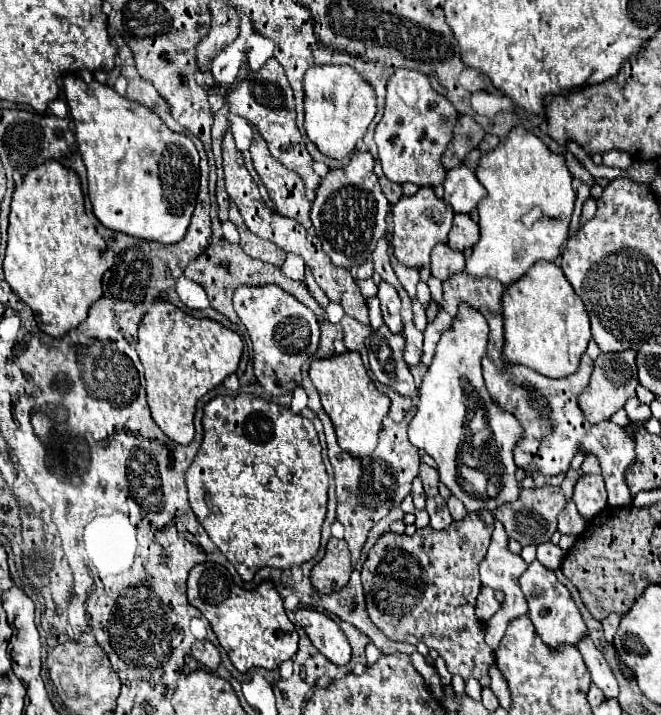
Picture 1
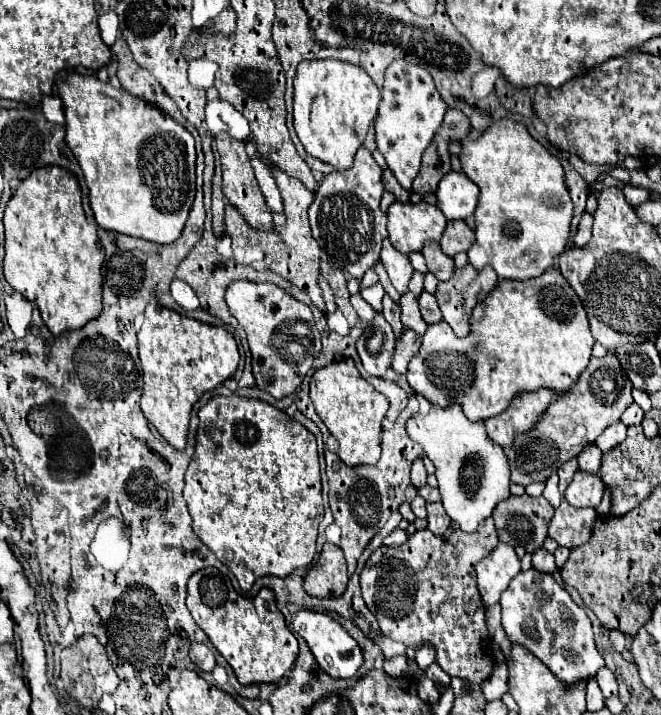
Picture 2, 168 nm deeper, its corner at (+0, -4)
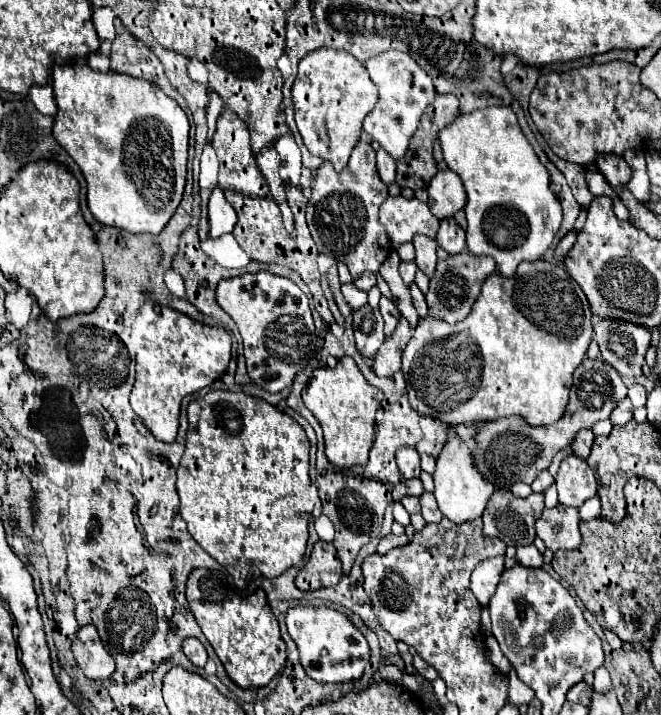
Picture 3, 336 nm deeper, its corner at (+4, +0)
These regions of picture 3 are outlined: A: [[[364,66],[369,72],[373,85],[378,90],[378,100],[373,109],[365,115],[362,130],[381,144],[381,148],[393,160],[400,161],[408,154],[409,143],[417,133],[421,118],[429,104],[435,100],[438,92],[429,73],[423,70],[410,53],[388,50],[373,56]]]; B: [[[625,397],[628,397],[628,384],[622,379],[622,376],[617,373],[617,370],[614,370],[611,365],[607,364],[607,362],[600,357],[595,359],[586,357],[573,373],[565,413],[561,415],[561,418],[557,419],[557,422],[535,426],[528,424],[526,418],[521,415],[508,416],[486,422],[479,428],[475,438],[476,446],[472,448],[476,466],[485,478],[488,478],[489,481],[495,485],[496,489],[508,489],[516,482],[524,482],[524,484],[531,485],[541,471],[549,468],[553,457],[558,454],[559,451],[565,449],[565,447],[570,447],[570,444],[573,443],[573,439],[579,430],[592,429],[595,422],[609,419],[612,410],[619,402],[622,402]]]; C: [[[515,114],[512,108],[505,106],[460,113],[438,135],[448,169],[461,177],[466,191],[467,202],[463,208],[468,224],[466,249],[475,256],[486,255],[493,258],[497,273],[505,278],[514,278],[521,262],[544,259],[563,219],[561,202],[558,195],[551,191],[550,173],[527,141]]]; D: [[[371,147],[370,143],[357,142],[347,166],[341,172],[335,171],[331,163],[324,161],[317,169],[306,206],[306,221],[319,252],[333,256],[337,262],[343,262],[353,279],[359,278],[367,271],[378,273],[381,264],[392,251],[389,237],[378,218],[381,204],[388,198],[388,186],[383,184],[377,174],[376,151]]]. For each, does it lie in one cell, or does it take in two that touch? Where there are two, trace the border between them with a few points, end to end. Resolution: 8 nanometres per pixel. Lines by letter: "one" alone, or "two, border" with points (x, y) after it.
A: one
B: one
C: one
D: one

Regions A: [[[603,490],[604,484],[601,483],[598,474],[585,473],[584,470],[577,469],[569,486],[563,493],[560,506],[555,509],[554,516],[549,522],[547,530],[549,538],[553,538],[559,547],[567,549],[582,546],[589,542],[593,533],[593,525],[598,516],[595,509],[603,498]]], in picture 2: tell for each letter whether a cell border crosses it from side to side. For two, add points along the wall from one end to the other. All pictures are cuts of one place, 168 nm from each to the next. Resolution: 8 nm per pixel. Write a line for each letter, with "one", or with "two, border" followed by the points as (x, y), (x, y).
A: two, border (563, 497), (575, 507), (583, 508), (589, 506), (594, 509)

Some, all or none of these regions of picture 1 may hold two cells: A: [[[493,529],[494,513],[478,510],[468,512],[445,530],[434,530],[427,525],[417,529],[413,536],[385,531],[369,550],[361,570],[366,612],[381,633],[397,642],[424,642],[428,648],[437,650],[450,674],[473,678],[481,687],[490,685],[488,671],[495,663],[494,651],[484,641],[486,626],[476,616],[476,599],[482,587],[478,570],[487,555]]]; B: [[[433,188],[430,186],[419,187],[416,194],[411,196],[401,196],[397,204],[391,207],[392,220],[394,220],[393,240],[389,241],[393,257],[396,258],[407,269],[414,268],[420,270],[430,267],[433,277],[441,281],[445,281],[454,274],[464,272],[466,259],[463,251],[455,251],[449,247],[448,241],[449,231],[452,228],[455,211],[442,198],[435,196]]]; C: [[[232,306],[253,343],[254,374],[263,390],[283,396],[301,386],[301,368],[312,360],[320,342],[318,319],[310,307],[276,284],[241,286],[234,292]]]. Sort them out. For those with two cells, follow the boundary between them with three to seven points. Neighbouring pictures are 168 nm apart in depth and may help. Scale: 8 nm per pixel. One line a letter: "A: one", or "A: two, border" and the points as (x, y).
A: one
B: two, border (445, 244), (440, 242), (432, 248), (429, 254), (430, 266)
C: one

